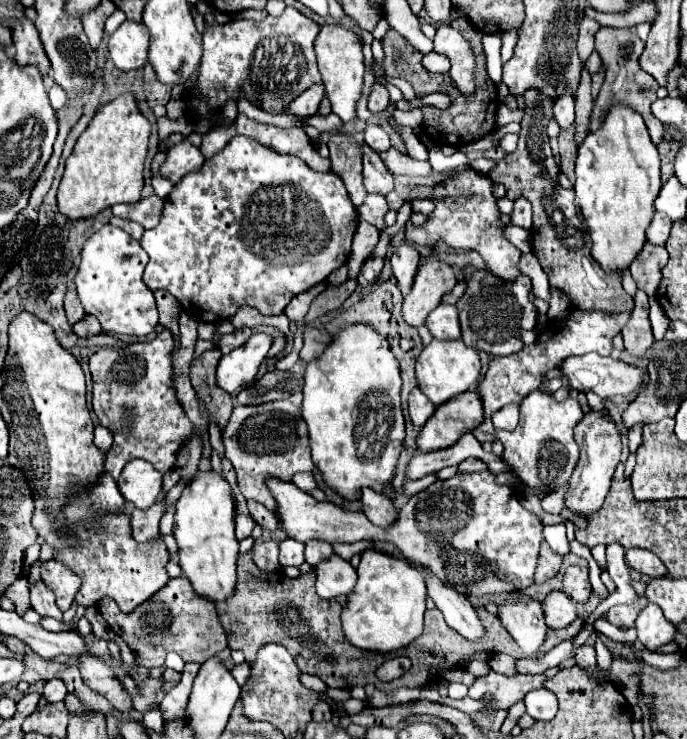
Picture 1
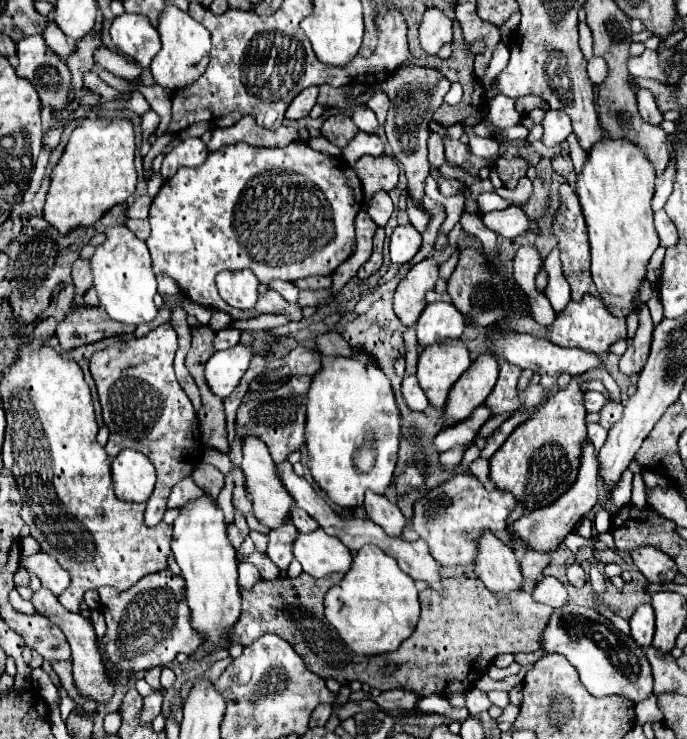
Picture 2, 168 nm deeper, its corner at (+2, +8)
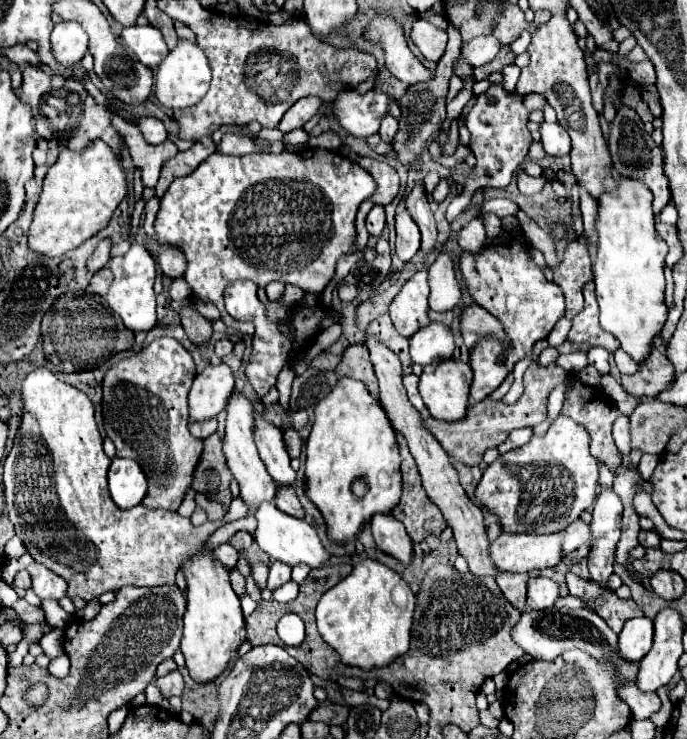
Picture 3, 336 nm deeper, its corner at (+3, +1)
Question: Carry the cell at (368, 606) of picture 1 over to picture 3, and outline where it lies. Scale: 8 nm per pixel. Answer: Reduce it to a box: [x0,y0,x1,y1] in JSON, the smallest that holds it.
[316,559,414,671]

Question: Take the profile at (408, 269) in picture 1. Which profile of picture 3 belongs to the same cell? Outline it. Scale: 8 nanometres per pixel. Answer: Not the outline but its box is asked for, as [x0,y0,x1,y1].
[396,211,420,261]

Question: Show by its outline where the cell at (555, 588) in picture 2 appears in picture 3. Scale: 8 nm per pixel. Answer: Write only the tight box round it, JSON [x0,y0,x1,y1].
[528,575,558,609]

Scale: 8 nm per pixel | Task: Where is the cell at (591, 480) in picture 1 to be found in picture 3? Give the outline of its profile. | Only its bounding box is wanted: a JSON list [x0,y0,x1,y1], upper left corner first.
[488,533,564,573]

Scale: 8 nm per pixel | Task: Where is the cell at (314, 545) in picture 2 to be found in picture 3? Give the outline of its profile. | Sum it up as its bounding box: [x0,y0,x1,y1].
[252,503,330,569]

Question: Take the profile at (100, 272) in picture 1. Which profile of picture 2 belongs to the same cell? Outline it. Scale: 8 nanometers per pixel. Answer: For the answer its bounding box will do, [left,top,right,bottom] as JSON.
[91,226,157,324]

